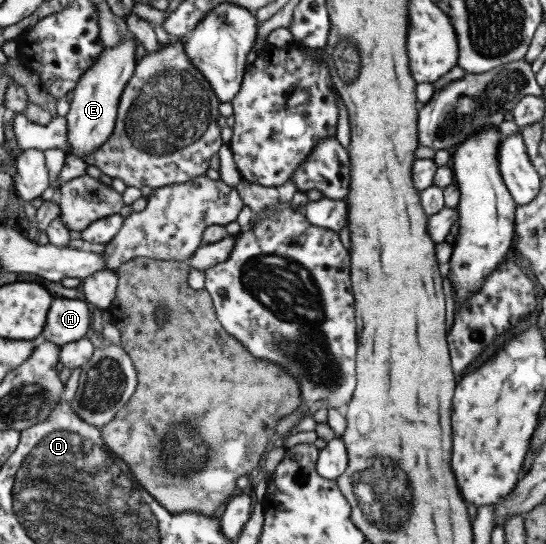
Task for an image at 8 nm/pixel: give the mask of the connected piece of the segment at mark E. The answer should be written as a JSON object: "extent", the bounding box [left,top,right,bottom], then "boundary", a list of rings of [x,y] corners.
{"extent":[65,32,138,157],"boundary":[[[129,32],[115,47],[105,47],[96,62],[78,79],[73,89],[70,110],[65,116],[68,121],[69,154],[81,157],[96,152],[114,134],[119,100],[138,62],[135,57],[136,41],[135,34]]]}

